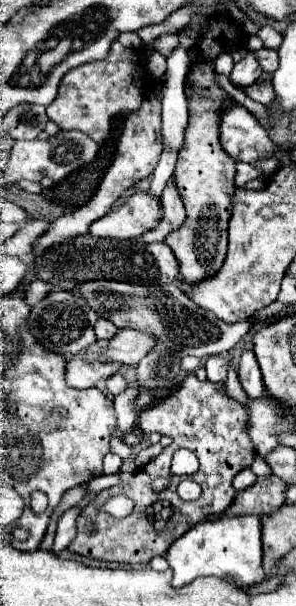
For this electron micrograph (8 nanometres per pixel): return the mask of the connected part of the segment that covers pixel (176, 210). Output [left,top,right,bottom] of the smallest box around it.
[143,178,185,244]

